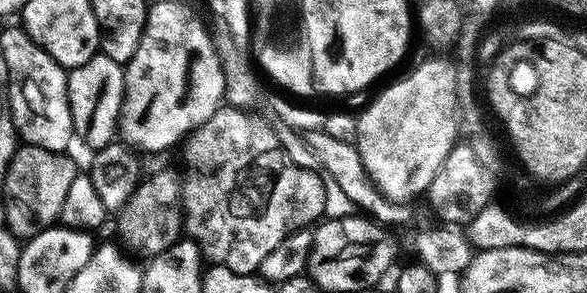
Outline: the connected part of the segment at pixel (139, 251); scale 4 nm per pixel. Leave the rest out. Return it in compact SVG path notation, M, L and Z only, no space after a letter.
M158 172L141 181L134 193L124 202L123 208L116 214L118 236L121 247L131 257L149 258L168 250L179 240L184 232L184 221L179 208L180 184L170 172Z

